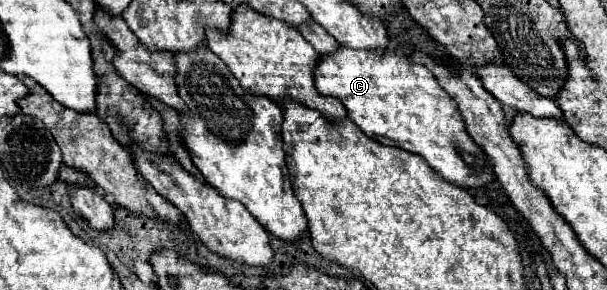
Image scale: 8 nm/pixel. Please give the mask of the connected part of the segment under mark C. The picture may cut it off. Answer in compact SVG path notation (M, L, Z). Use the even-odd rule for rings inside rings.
M338 48L334 54L326 54L326 56L320 58L320 62L318 62L318 66L316 66L316 72L314 72L314 82L316 82L316 90L318 90L322 96L336 96L336 98L340 98L340 102L342 102L342 104L346 106L346 110L348 110L348 118L350 118L350 120L352 120L352 122L354 122L354 124L356 124L366 136L378 140L378 142L384 144L384 146L396 146L396 148L402 148L402 150L408 150L408 152L414 152L414 154L422 156L422 158L426 160L426 164L428 164L436 174L440 174L446 182L450 180L450 184L456 184L456 186L466 188L466 190L482 190L482 188L486 188L488 184L492 184L492 182L496 180L494 168L490 166L490 158L486 158L486 154L482 154L480 146L474 144L472 138L466 134L466 128L464 128L462 116L458 114L458 108L454 106L454 100L452 100L452 98L440 88L440 84L436 82L436 78L432 76L430 70L426 70L426 68L420 66L420 64L410 62L404 54L394 52L394 50L386 50L384 54L380 54L380 52L368 52L368 50L342 50L342 48ZM462 152L474 156L474 164L472 164L472 166L464 162Z

